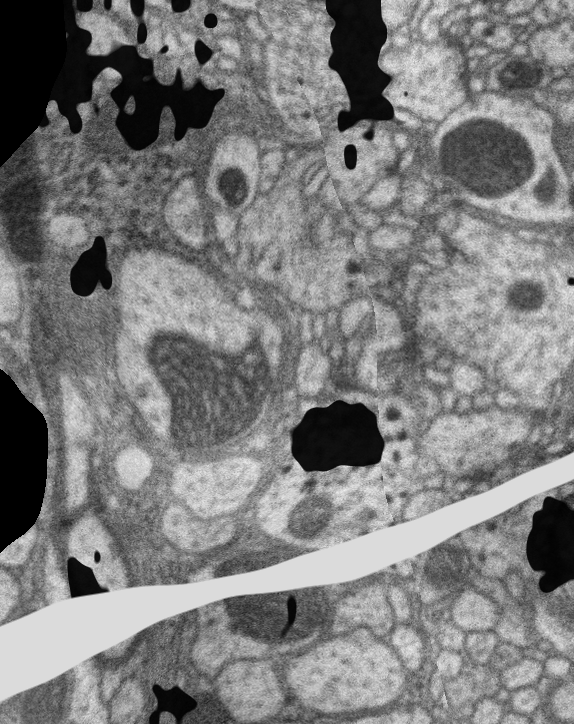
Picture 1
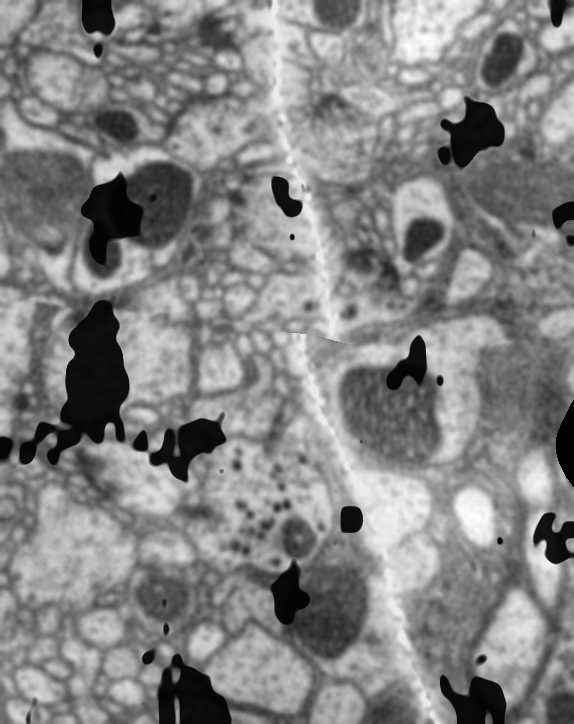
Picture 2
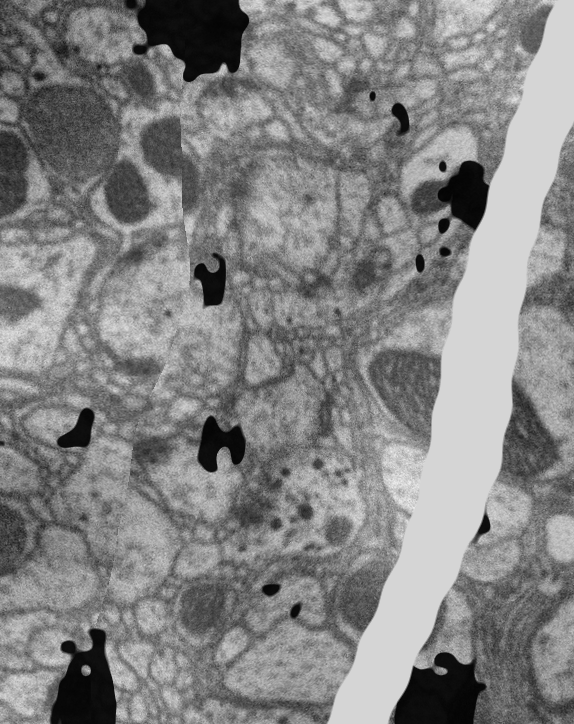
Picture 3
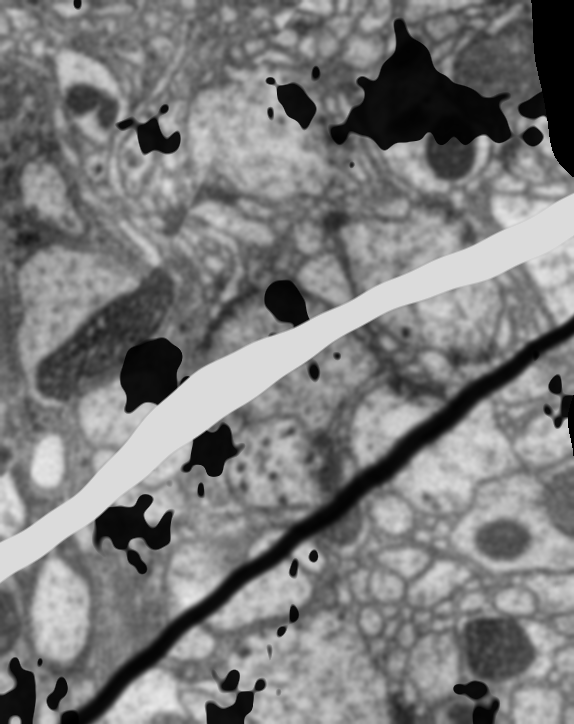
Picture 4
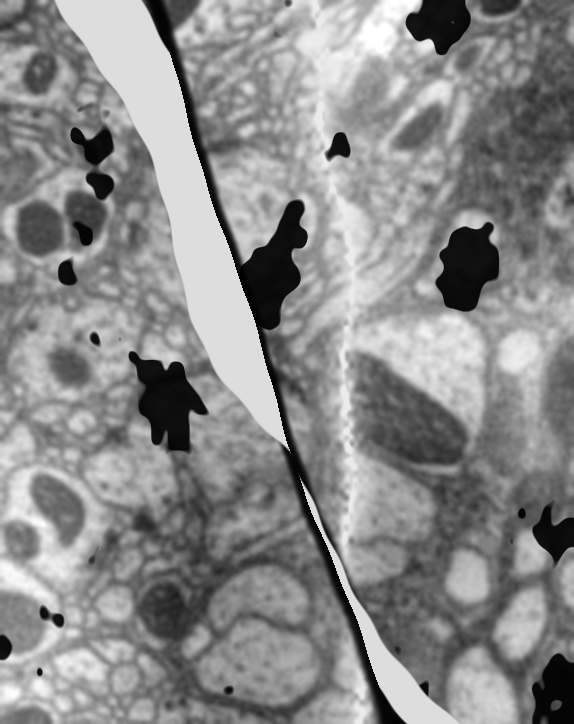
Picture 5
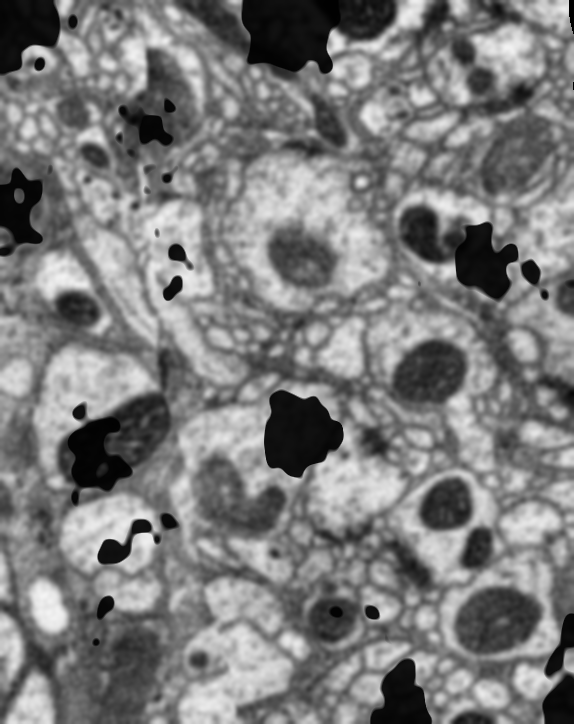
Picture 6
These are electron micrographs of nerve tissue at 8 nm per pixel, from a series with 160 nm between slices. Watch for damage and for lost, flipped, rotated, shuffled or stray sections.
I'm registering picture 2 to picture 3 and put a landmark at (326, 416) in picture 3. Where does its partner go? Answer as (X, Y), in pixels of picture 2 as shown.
(285, 423)

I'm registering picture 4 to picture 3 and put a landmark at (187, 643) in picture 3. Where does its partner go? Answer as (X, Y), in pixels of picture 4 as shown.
(353, 541)

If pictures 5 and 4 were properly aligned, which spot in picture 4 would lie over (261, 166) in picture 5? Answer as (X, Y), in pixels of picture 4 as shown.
(220, 102)

